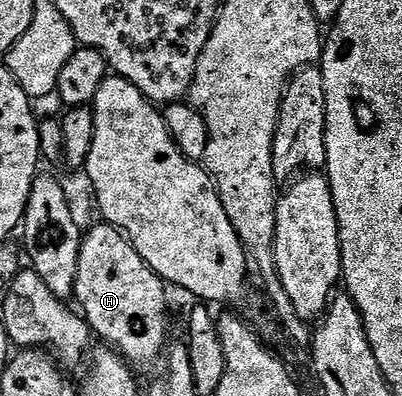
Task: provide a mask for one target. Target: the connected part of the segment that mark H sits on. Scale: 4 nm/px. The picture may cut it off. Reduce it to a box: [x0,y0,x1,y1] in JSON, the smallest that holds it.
[73,223,170,370]

